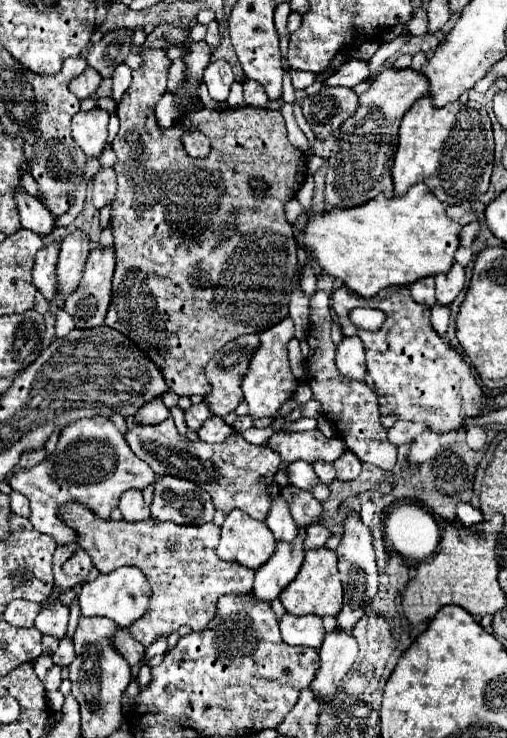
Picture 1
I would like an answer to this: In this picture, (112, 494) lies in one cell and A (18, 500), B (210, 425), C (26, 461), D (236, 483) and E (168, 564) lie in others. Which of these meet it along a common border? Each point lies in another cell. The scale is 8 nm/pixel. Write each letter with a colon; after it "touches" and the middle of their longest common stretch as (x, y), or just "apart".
A: touches (27, 498)
B: apart
C: touches (34, 466)
D: touches (138, 456)
E: touches (82, 503)

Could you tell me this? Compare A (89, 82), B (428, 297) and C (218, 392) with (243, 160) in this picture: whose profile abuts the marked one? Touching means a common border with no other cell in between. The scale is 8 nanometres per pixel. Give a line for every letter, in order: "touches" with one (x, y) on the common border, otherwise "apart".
A: apart
B: apart
C: touches (214, 354)

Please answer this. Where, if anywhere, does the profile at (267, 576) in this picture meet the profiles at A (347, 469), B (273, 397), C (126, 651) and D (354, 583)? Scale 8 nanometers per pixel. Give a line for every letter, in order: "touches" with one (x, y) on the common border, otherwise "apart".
A: apart
B: apart
C: apart
D: apart

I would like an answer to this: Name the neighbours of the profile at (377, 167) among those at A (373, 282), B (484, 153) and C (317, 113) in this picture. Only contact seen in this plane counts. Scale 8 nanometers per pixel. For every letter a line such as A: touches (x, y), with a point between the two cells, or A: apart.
A: touches (361, 205)
B: touches (397, 142)
C: touches (349, 117)

